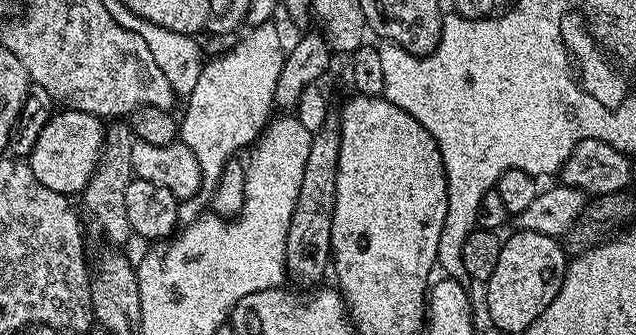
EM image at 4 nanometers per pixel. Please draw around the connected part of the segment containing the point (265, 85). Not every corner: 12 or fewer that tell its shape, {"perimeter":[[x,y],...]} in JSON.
{"perimeter":[[253,26],[203,64],[179,140],[207,212],[269,122],[286,47]]}

